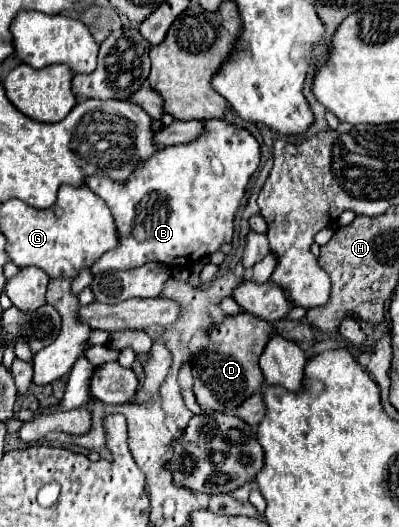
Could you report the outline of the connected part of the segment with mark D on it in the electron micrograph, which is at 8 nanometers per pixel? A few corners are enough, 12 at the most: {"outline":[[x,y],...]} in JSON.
{"outline":[[225,316],[191,358],[203,410],[233,412],[261,390],[273,328]]}

